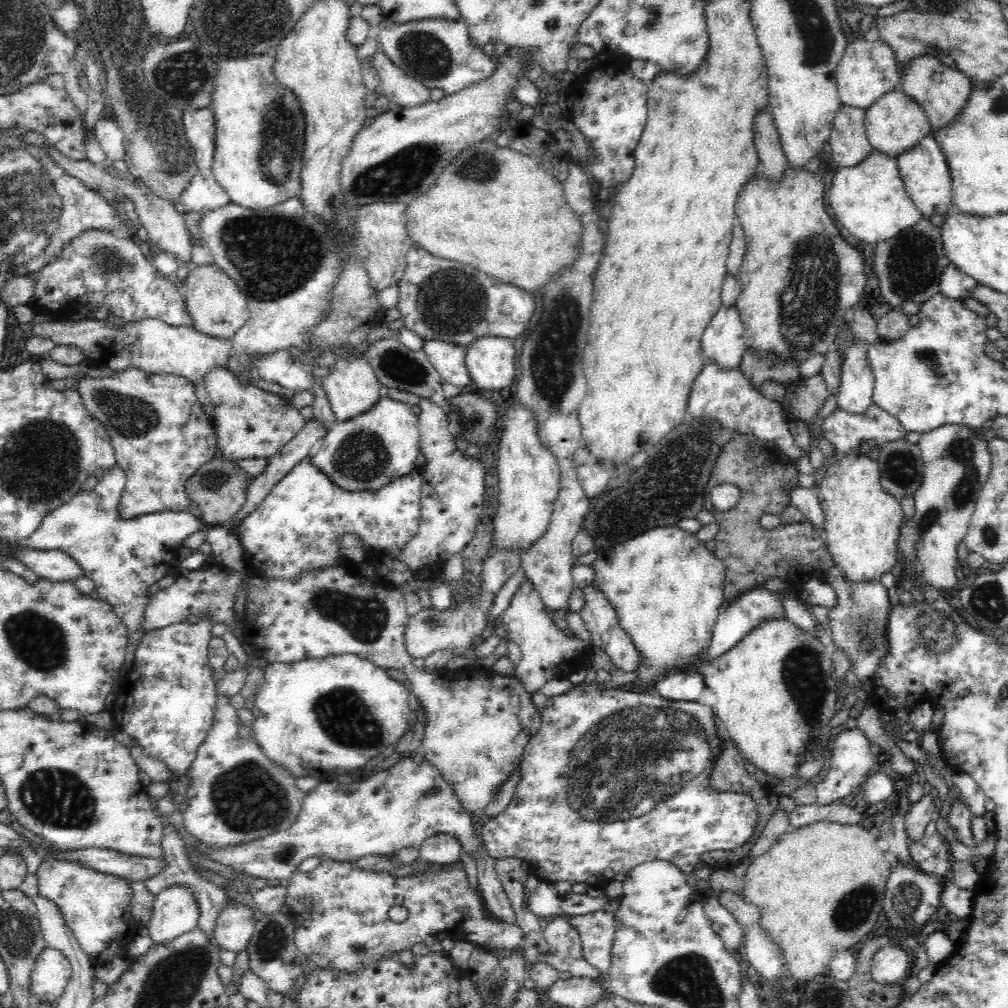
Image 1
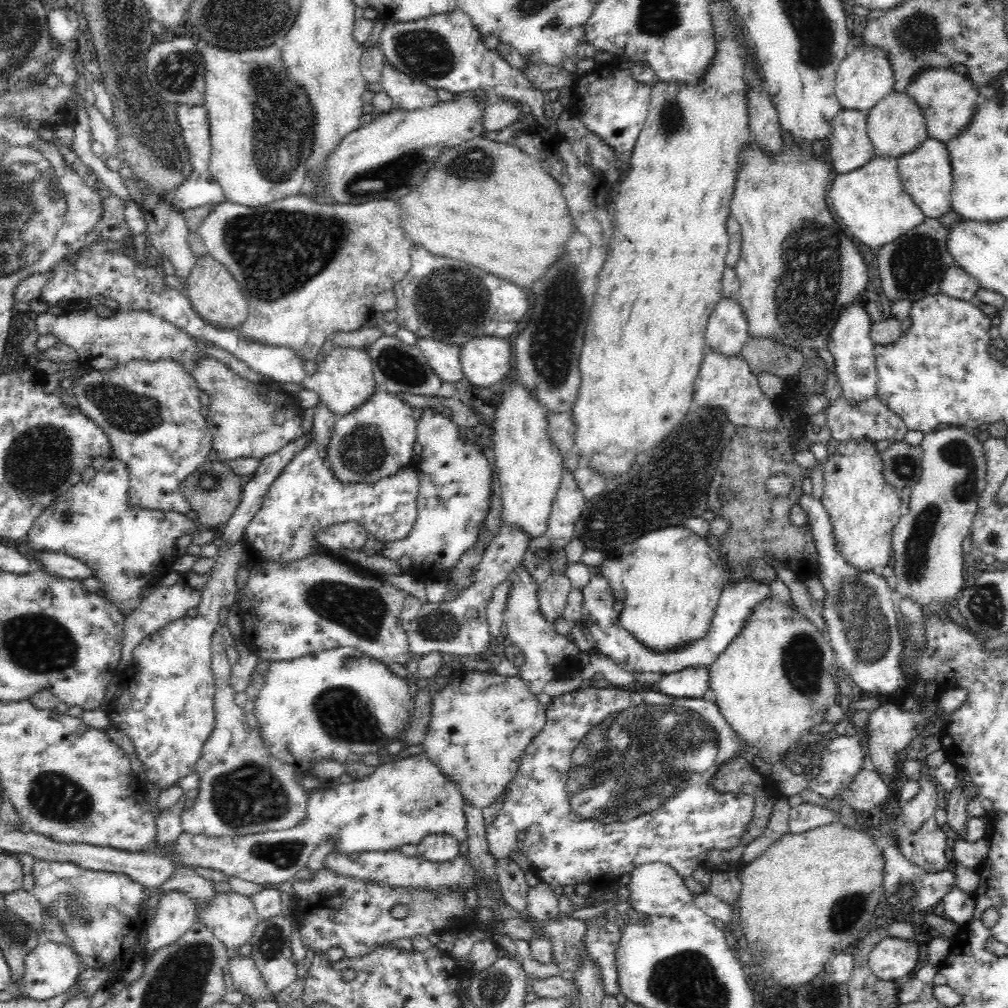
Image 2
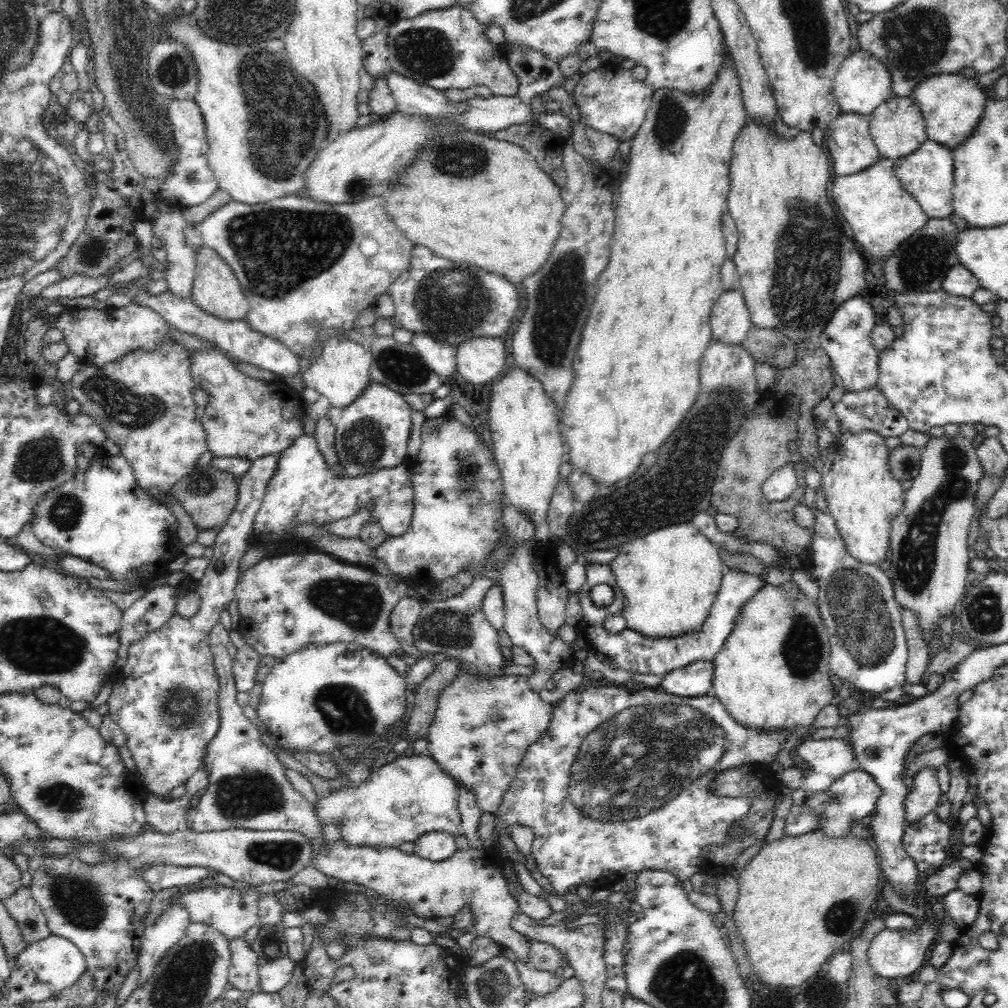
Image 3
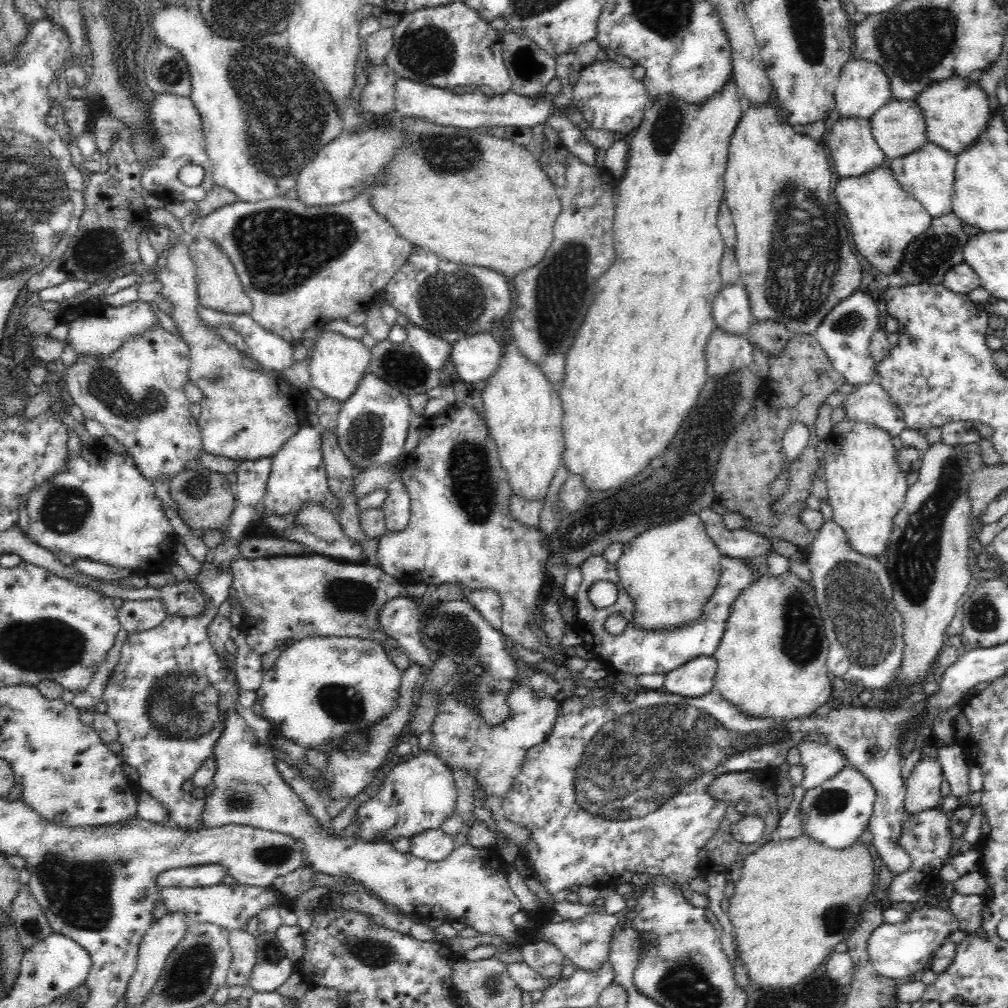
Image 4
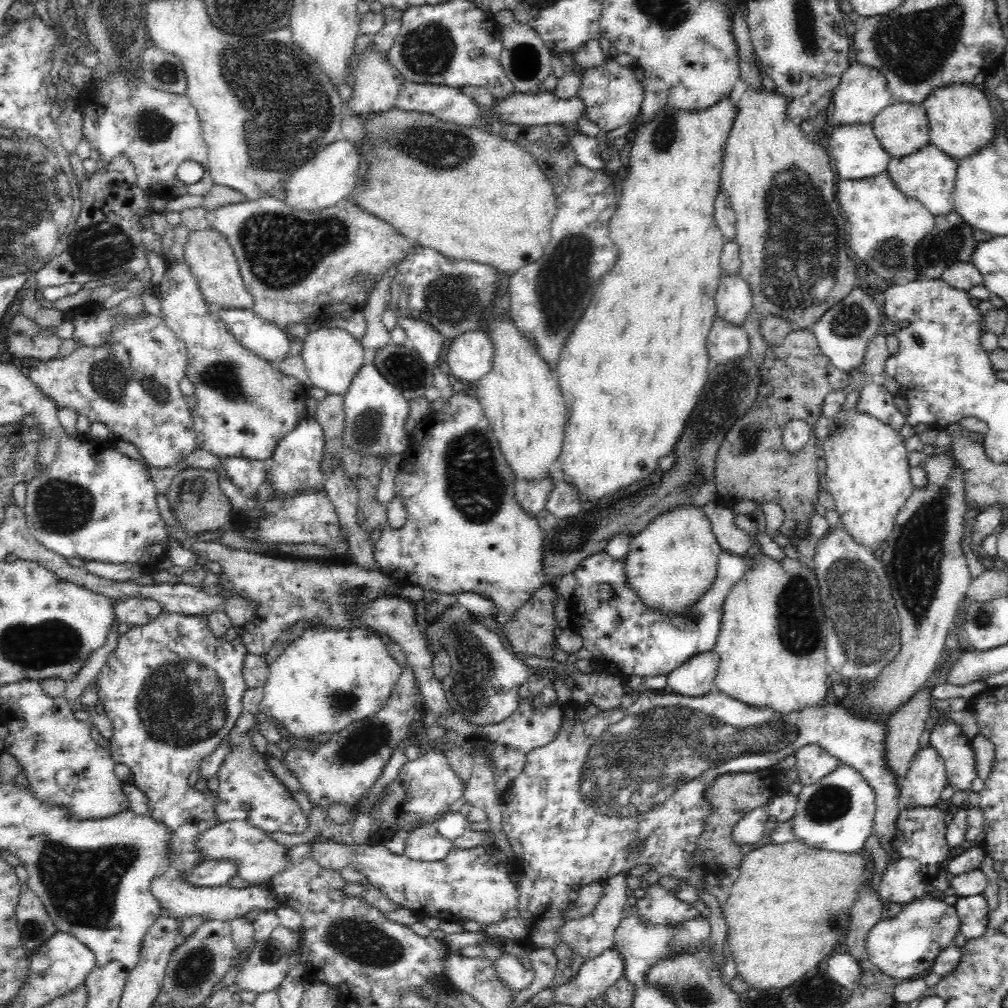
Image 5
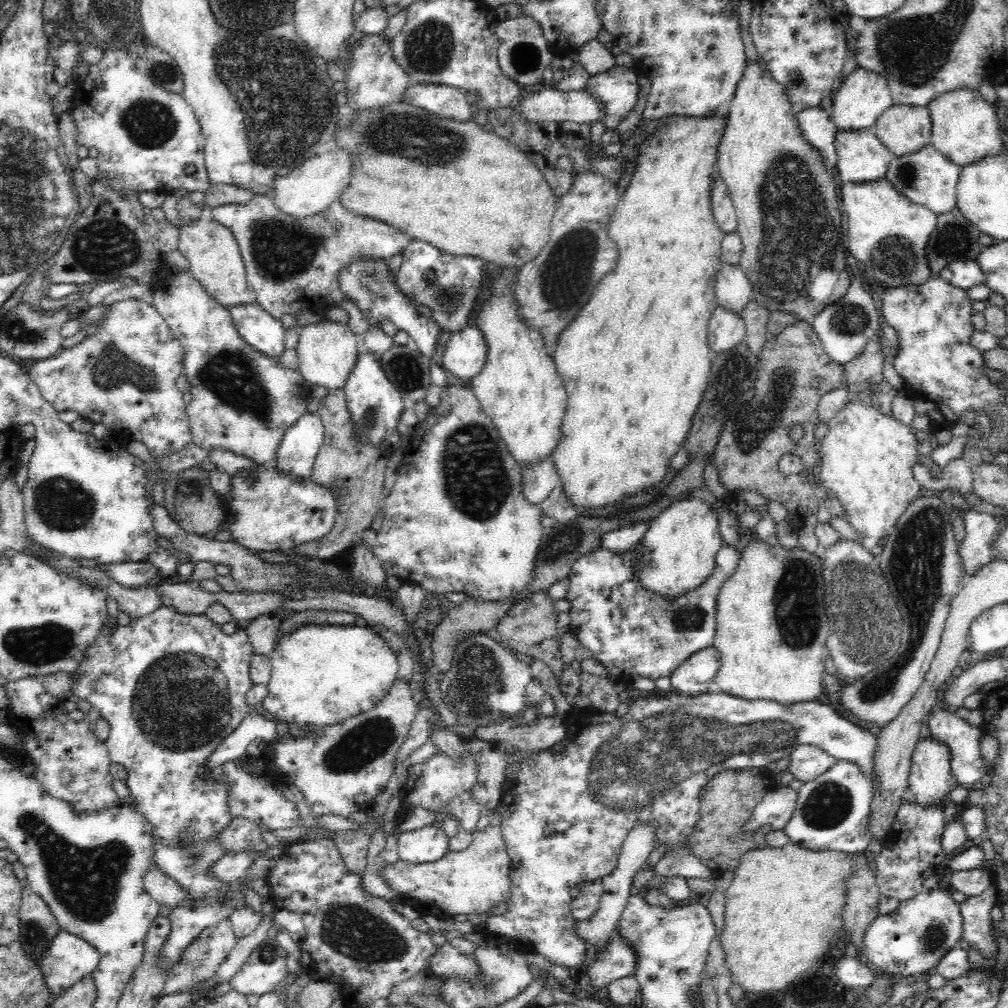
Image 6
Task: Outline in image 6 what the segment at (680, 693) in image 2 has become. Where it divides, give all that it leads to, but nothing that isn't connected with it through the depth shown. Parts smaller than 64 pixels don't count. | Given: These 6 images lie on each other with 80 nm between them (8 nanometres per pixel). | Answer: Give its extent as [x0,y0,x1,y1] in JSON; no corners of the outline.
[670,646,720,697]

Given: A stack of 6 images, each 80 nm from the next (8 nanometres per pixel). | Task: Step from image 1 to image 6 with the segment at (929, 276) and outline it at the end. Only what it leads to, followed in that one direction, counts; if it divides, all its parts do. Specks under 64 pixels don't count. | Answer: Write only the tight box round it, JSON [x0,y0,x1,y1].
[926,207,983,277]

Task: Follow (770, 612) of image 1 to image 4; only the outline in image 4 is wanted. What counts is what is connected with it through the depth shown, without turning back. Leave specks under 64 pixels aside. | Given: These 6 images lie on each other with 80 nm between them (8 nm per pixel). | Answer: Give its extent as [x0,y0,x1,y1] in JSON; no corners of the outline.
[571,555,756,676]

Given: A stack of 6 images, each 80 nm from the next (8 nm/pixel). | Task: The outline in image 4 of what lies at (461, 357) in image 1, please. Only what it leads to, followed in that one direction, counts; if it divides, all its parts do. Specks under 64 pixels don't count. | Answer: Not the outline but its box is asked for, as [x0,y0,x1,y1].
[405,323,453,373]

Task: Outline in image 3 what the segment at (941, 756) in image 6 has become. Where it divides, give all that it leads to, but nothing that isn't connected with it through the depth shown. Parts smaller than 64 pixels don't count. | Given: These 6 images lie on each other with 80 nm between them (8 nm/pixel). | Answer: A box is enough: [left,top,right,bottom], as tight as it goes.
[905,769,944,824]

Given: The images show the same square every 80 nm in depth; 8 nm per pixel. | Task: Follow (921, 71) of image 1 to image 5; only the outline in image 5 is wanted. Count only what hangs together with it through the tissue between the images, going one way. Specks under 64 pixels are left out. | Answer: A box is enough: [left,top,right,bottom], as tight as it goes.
[921,82,997,159]

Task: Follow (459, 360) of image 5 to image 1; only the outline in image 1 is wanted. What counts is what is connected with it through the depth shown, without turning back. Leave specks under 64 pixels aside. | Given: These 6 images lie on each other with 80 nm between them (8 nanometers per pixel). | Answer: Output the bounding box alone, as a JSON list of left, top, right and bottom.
[466,337,516,390]

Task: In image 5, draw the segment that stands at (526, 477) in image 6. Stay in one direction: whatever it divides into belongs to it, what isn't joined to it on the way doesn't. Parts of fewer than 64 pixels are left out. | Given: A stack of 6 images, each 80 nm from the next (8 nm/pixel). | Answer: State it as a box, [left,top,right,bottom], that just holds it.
[514,478,553,519]

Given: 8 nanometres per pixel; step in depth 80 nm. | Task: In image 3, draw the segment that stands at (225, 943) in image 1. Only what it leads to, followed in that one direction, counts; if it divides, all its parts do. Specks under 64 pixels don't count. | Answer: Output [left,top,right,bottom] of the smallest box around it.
[173,885,260,942]

